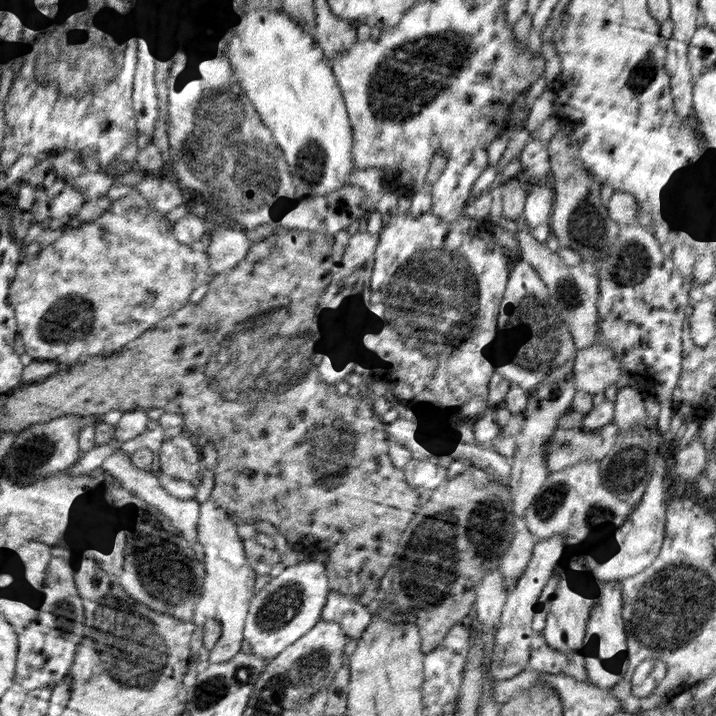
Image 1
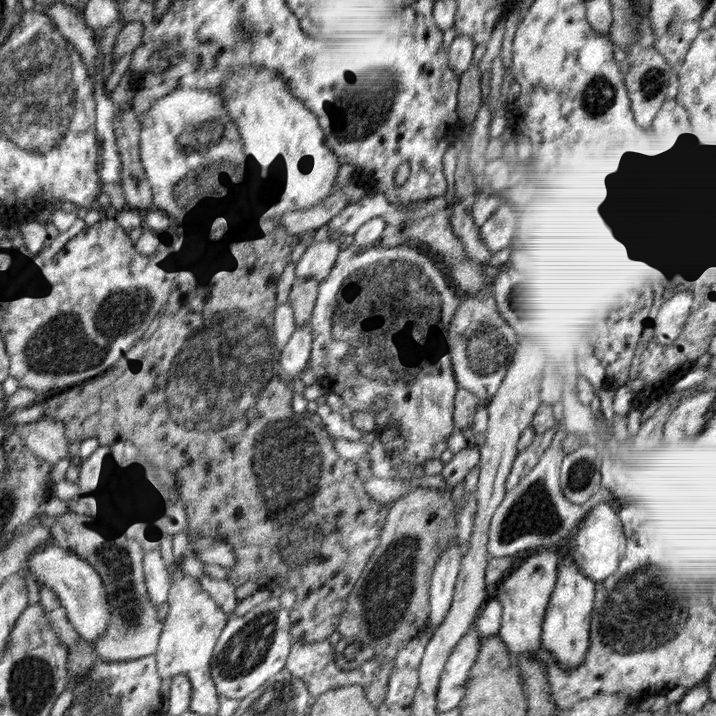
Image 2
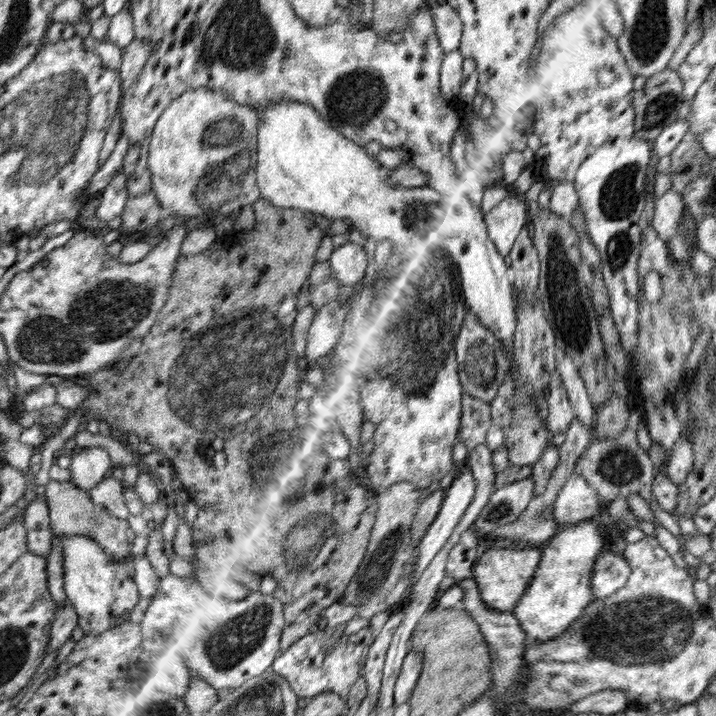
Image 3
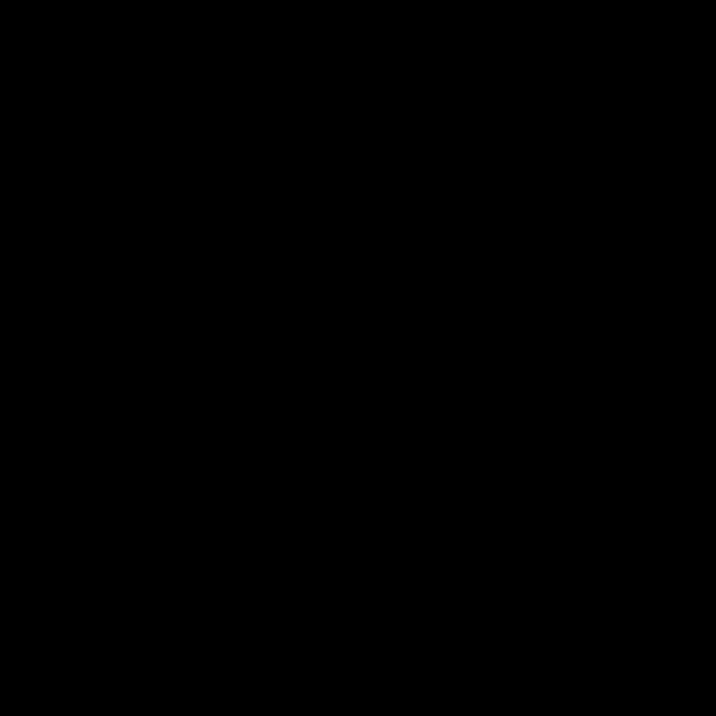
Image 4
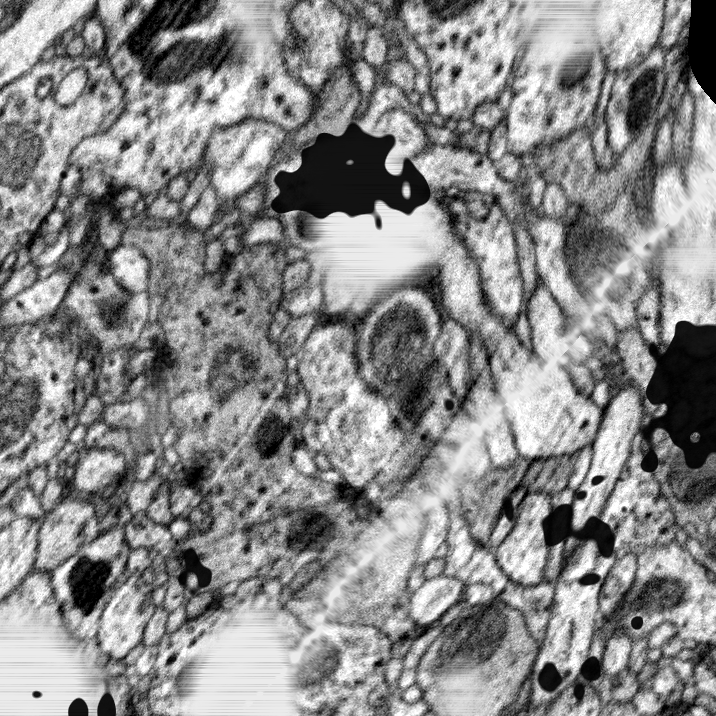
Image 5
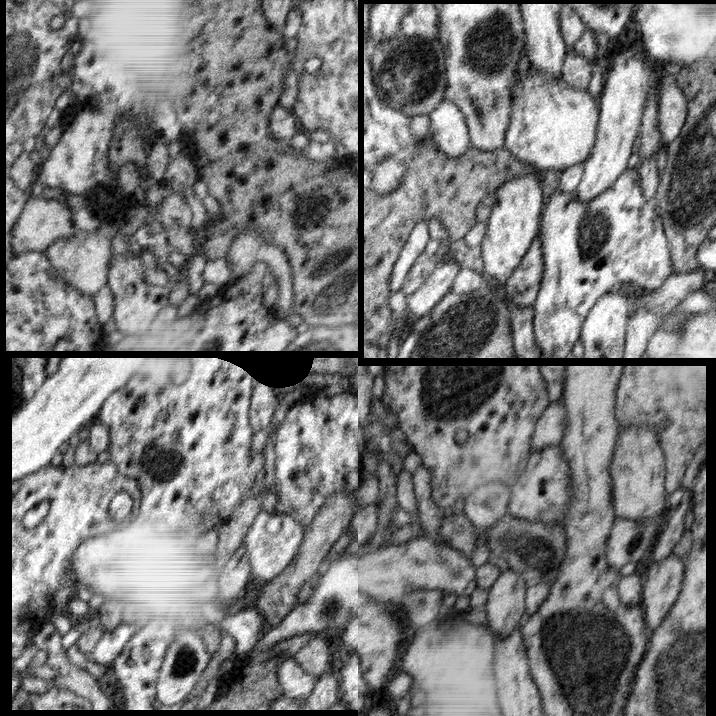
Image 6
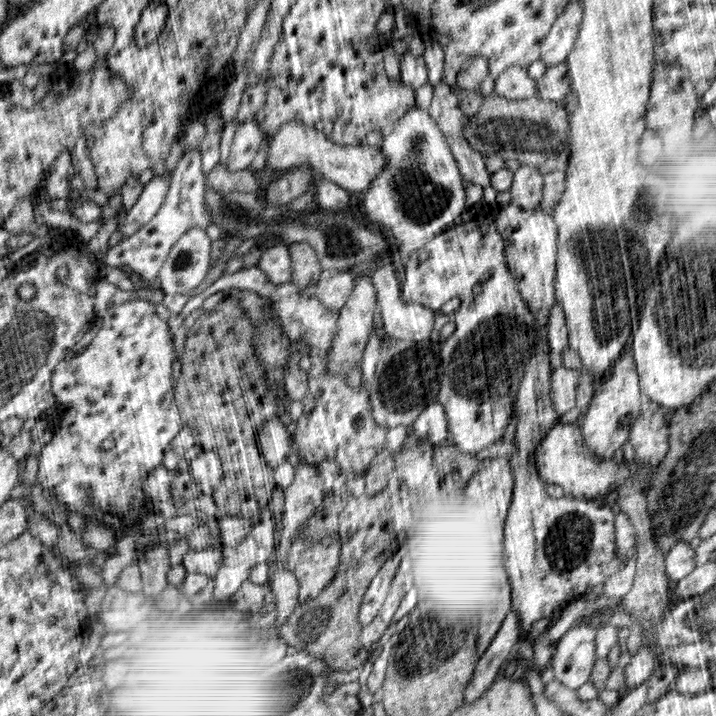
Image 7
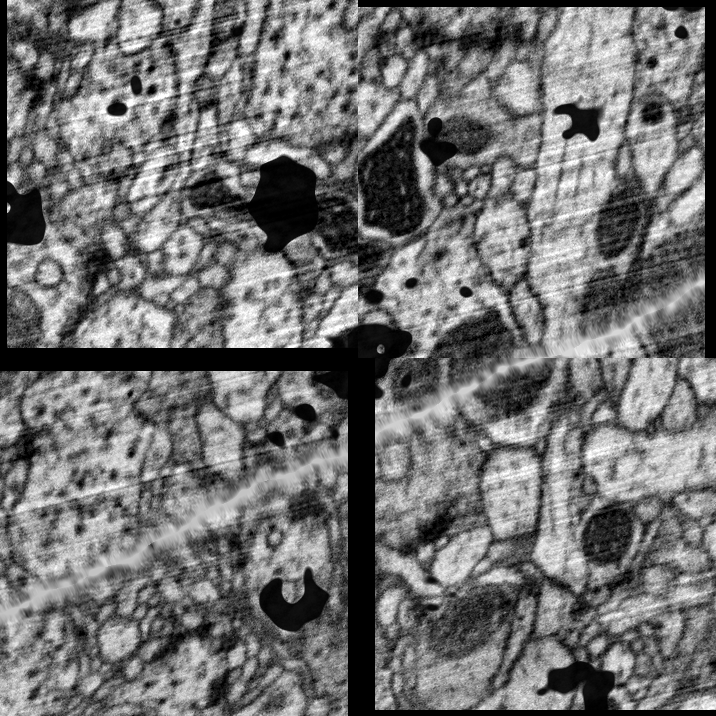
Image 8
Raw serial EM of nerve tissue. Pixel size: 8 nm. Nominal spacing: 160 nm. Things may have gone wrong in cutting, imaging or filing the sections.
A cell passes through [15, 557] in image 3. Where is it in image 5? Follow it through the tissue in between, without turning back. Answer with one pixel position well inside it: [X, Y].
[16, 545]

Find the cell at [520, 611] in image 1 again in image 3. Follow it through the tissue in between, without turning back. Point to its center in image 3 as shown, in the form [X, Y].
[410, 674]

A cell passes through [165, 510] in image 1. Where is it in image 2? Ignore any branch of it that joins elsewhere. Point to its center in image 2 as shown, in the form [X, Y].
[156, 579]

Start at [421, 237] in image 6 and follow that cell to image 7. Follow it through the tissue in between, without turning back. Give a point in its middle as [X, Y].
[378, 591]

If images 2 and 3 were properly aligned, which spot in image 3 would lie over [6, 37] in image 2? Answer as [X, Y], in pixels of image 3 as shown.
[37, 60]

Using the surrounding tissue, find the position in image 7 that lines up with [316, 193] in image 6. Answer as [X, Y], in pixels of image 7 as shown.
[315, 516]

